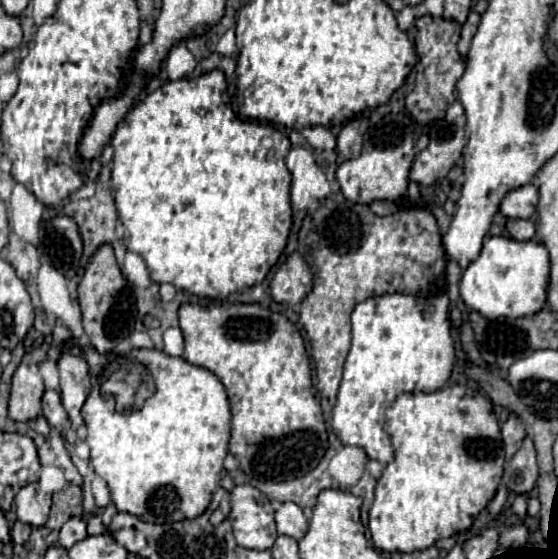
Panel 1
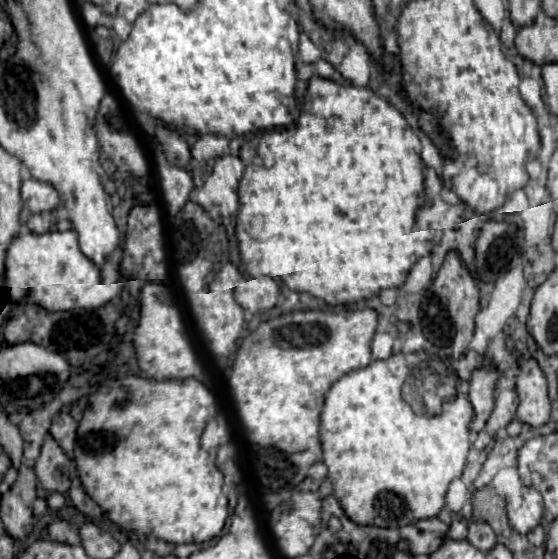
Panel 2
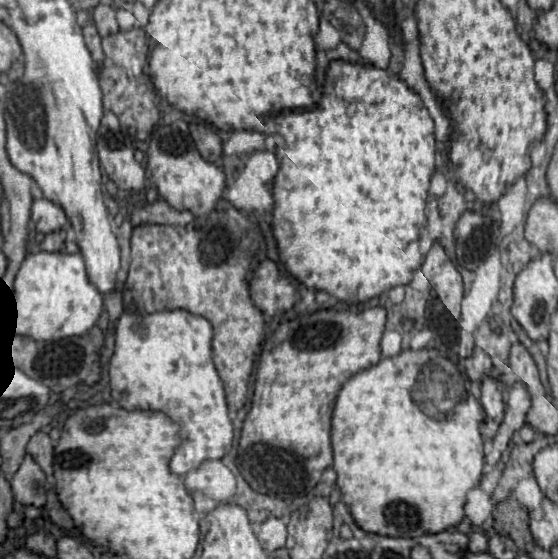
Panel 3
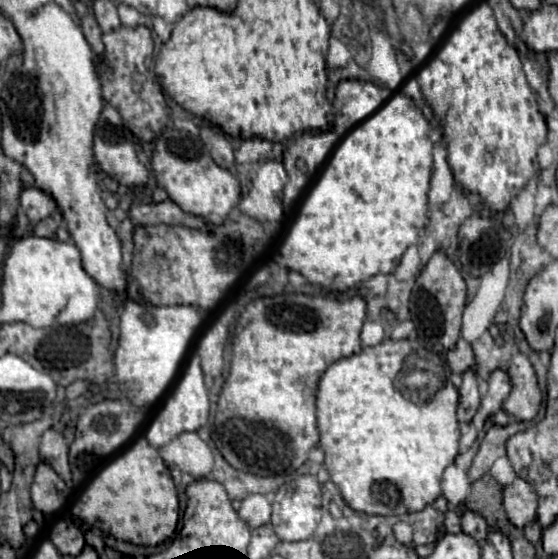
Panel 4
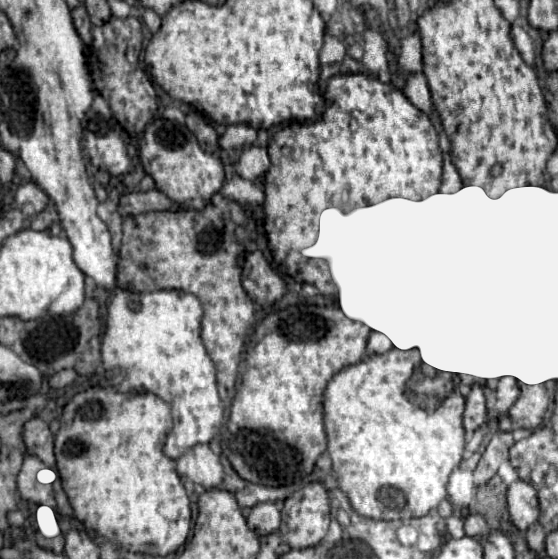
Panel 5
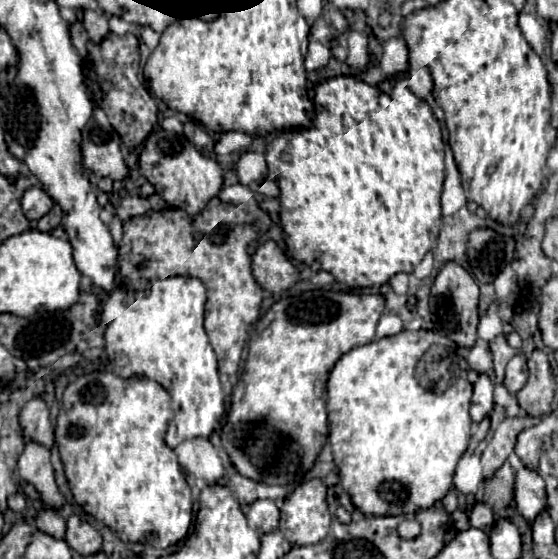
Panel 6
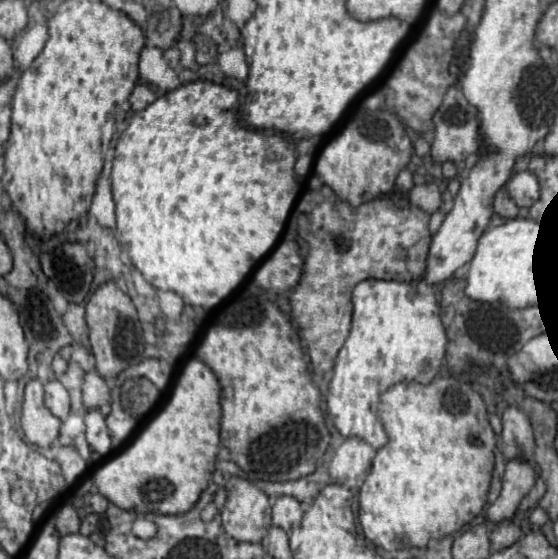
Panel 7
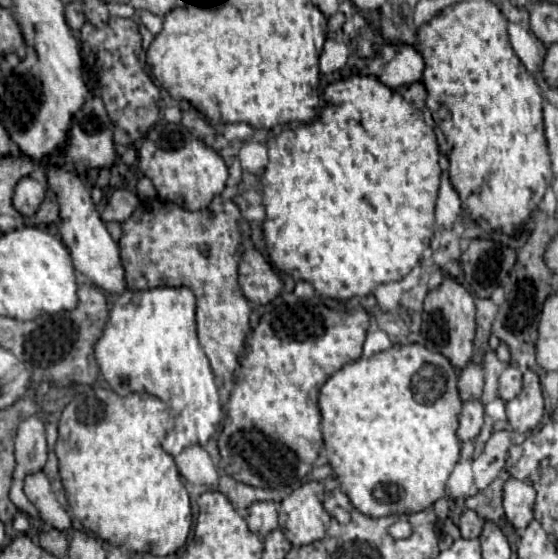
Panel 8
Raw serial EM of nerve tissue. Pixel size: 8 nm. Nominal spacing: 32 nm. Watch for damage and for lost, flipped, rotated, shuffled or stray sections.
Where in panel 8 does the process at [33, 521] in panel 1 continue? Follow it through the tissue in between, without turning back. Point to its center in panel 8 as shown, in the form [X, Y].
[518, 497]

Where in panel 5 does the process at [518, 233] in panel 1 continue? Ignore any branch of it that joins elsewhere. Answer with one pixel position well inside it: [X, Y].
[42, 223]

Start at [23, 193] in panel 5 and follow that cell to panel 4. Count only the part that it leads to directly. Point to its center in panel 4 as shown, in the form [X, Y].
[36, 204]

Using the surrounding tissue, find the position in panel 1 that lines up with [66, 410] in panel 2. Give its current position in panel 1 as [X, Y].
[512, 415]

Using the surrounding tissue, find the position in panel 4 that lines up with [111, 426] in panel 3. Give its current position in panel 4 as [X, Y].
[123, 424]

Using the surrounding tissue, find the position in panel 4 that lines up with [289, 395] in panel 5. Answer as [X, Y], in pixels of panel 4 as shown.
[279, 386]

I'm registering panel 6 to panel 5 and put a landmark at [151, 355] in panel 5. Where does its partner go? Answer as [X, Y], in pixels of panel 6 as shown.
[155, 342]

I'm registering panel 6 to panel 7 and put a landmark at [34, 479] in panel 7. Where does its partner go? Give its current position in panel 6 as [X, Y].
[542, 450]

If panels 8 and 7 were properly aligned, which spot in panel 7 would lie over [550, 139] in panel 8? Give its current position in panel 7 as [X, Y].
[4, 142]

